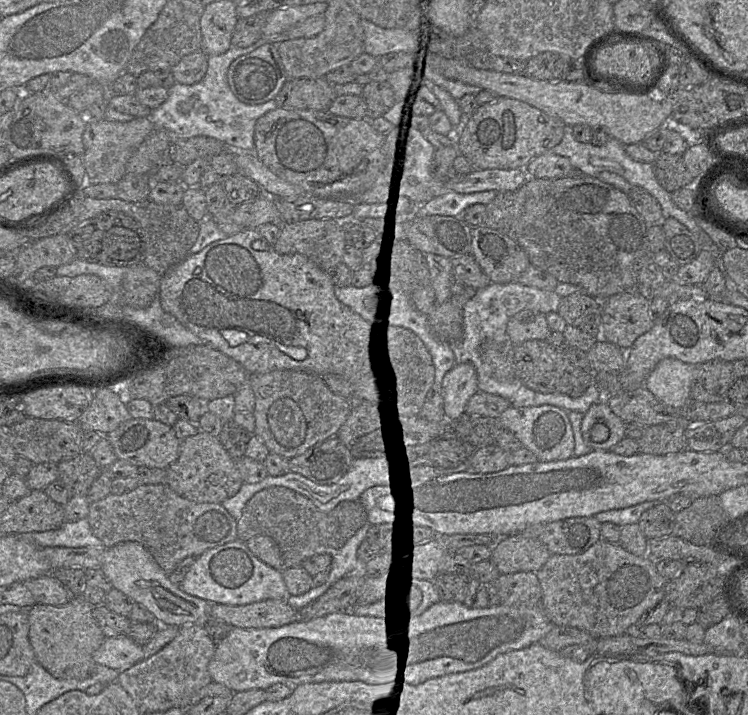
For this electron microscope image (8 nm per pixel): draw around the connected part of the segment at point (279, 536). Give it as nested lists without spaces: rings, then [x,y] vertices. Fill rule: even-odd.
[[[272,486],[258,491],[248,500],[237,521],[237,534],[242,541],[256,535],[271,537],[280,549],[286,569],[298,567],[304,560],[317,554],[335,554],[367,522],[367,512],[360,500],[342,501],[329,513],[324,513],[302,494],[284,486]]]

